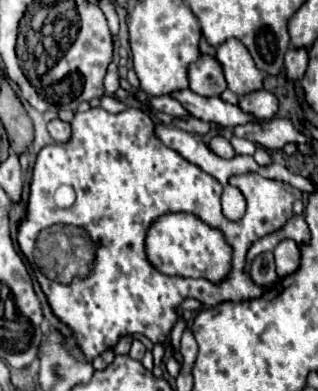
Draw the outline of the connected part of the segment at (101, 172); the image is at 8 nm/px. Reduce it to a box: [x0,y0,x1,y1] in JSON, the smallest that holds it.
[17,107,302,361]

